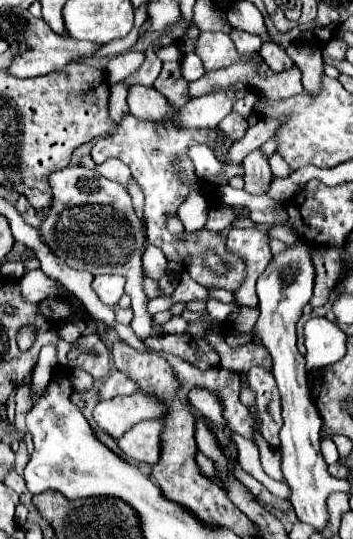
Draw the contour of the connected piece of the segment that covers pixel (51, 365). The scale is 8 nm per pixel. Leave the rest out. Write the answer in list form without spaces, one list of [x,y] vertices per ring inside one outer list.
[[[50,345],[42,347],[40,349],[40,361],[34,367],[34,373],[32,373],[32,379],[30,379],[30,397],[32,397],[32,401],[38,399],[46,391],[56,365],[56,349],[50,347]]]

